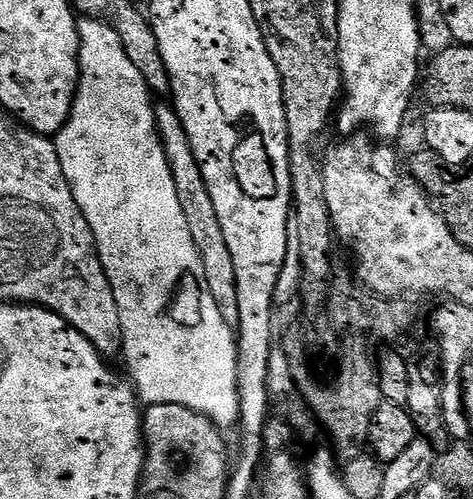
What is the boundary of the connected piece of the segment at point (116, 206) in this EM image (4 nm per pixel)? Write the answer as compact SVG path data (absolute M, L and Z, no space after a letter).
M85 18L78 23L77 29L81 35L81 79L77 82L77 96L73 99L73 109L67 118L67 122L62 126L60 132L55 137L57 145L57 153L59 154L59 166L63 166L63 174L67 177L67 186L71 186L71 194L75 194L75 202L79 202L79 210L83 210L83 218L87 218L87 222L93 231L93 237L97 243L97 257L101 259L103 270L107 274L107 282L111 282L111 290L115 294L115 306L119 306L119 326L123 326L123 342L121 350L123 353L123 361L129 367L127 371L128 379L131 381L137 399L142 405L150 404L174 404L175 406L187 406L191 410L195 410L201 416L206 416L208 420L213 421L218 428L228 430L229 427L238 423L241 415L241 399L239 398L239 390L237 389L237 336L234 329L227 323L223 322L223 314L219 314L219 306L215 306L215 298L211 298L211 294L205 288L202 277L198 274L203 270L203 258L199 258L199 250L195 250L195 242L191 242L191 229L187 226L187 217L183 214L183 206L179 204L179 190L175 190L175 178L171 176L171 166L167 162L167 154L163 154L163 146L161 139L157 133L157 123L155 122L154 97L151 95L147 82L143 78L143 74L139 74L139 70L135 66L135 62L131 62L131 58L127 56L127 50L123 46L123 42L119 38L119 34L106 21L100 18Z

